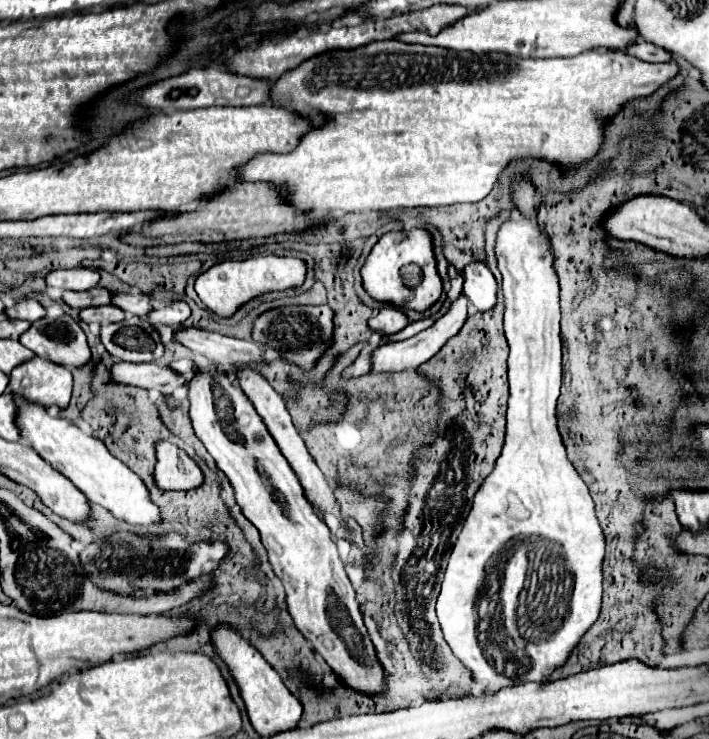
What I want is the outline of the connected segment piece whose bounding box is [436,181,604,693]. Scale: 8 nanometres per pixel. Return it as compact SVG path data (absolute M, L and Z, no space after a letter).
M524 181L524 183L514 183L514 203L522 215L522 221L510 219L506 221L500 231L498 231L498 243L496 243L496 257L498 257L498 267L502 273L502 291L504 291L504 331L506 339L510 345L510 357L508 357L508 383L510 383L510 399L508 399L508 425L506 425L506 441L502 447L502 455L496 461L494 471L486 477L484 485L474 497L474 507L470 515L464 521L462 533L452 549L446 575L442 581L442 591L438 595L436 603L436 613L444 631L444 637L448 645L452 647L454 655L464 661L464 665L472 671L476 679L486 683L488 693L500 685L514 685L520 681L542 681L542 671L548 667L560 667L570 651L578 645L580 637L590 629L592 621L596 621L600 613L600 597L602 597L602 559L604 559L604 535L602 527L596 519L594 513L594 503L588 493L586 483L580 479L578 471L566 457L566 449L562 445L562 437L558 433L556 425L556 399L560 395L560 379L562 379L562 341L560 341L560 307L558 307L558 277L552 267L552 247L548 239L540 233L538 223L536 223L536 203L534 203L534 187Z

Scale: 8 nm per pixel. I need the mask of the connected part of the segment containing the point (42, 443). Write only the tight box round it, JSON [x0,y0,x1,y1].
[16,403,160,525]

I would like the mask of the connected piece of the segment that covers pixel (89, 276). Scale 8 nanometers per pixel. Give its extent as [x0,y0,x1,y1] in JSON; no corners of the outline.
[46,269,98,291]

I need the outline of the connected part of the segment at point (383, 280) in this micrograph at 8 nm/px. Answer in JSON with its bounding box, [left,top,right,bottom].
[362,231,442,311]

